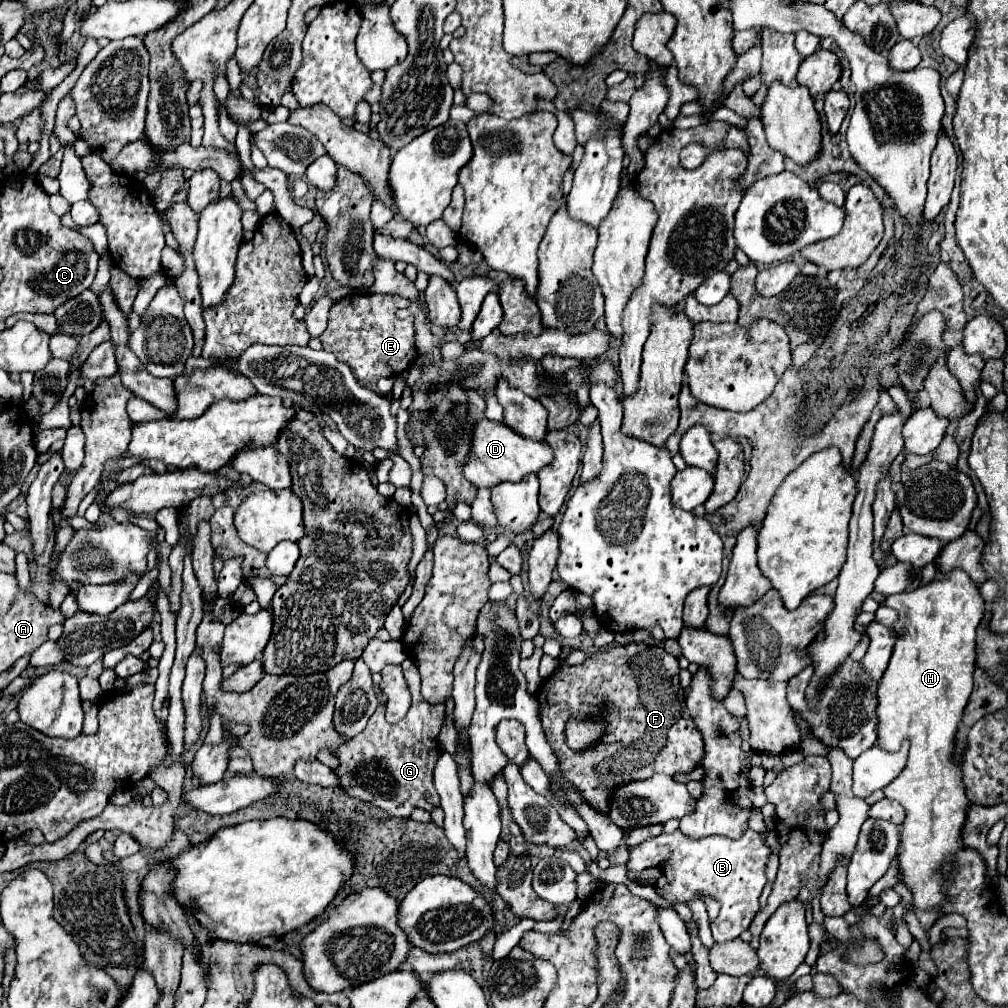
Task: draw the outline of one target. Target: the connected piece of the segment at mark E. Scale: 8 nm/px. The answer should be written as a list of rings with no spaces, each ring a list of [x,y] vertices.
[[[348,295],[332,305],[328,327],[320,335],[320,341],[338,361],[350,365],[358,383],[374,387],[380,377],[404,373],[418,357],[414,345],[414,317],[398,317],[398,311],[408,309],[410,303],[412,301],[398,295]]]

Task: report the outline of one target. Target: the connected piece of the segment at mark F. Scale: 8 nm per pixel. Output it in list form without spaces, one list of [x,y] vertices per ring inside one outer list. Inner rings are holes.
[[[632,643],[632,645],[616,645],[606,651],[594,653],[582,665],[564,667],[560,673],[546,679],[542,687],[536,691],[536,699],[540,701],[540,719],[544,733],[548,737],[550,747],[558,755],[562,773],[570,779],[570,783],[574,783],[580,789],[582,797],[600,811],[608,811],[612,787],[636,779],[648,779],[656,773],[664,775],[674,775],[678,771],[690,773],[702,759],[702,735],[684,705],[684,689],[678,679],[678,659],[666,653],[664,647],[660,645]],[[602,699],[606,703],[606,719],[610,721],[604,739],[600,739],[594,745],[594,749],[574,753],[564,743],[564,725],[568,717],[570,715],[584,717],[596,713],[598,703]]]

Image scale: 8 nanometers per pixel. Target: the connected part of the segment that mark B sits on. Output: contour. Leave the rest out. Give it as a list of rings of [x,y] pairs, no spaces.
[[[676,829],[674,833],[660,833],[630,847],[624,867],[630,881],[654,887],[668,903],[690,903],[704,897],[716,899],[720,903],[720,913],[710,923],[710,929],[716,943],[722,943],[746,931],[758,913],[758,897],[766,885],[766,863],[770,853],[772,851],[752,829],[736,841],[718,835],[694,839]]]

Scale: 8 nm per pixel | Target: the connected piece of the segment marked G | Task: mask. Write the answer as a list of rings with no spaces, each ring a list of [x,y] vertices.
[[[406,659],[402,663],[402,671],[412,693],[412,707],[406,717],[400,723],[390,725],[384,719],[384,709],[378,705],[366,729],[356,735],[354,741],[342,745],[336,753],[342,763],[342,767],[336,769],[340,787],[350,793],[350,797],[374,803],[394,817],[410,817],[414,807],[430,811],[434,805],[438,805],[432,771],[436,759],[442,753],[438,745],[438,733],[444,723],[444,705],[430,705],[420,693],[418,665],[412,659]]]

